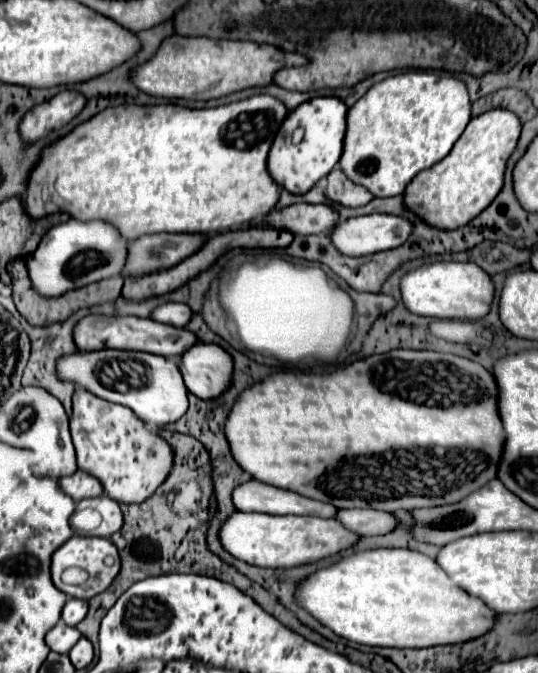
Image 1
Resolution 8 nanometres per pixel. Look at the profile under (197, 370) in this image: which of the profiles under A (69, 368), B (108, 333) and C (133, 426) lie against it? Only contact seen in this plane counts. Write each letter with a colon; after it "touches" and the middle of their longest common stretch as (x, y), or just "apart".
A: touches (183, 378)
B: touches (187, 350)
C: apart

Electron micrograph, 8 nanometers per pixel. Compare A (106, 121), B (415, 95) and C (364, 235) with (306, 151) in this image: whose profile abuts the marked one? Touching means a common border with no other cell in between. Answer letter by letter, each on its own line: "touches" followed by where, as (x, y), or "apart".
A: touches (269, 150)
B: touches (343, 137)
C: apart

